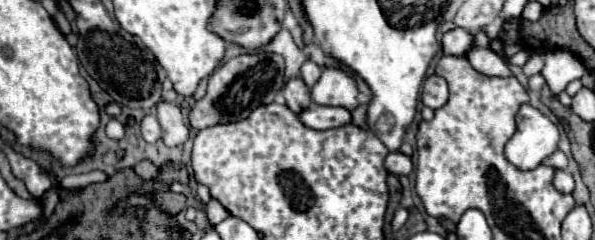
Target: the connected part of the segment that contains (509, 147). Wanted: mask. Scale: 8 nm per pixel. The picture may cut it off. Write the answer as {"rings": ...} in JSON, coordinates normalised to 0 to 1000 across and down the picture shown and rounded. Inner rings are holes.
{"rings":[[[876,438],[869,471],[869,546],[849,604],[849,654],[876,713],[909,688],[939,596],[939,538],[899,446]]]}

